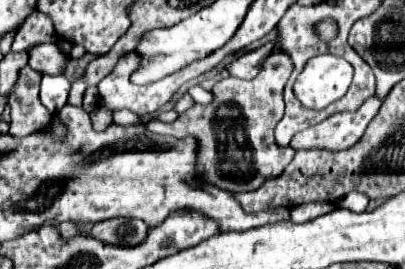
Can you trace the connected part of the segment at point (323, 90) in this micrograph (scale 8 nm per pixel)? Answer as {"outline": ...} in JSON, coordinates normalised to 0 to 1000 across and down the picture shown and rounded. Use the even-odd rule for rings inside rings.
{"outline":[[[788,201],[768,216],[728,305],[728,357],[748,394],[802,401],[837,372],[872,290],[872,253],[852,216]]]}

